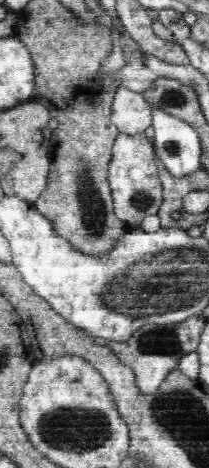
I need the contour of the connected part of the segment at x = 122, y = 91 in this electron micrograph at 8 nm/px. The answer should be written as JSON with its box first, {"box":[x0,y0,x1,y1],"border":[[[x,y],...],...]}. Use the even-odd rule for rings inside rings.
{"box":[110,85,153,134],"border":[[[121,85],[115,91],[110,118],[123,134],[143,134],[153,122],[151,106],[142,93]]]}

